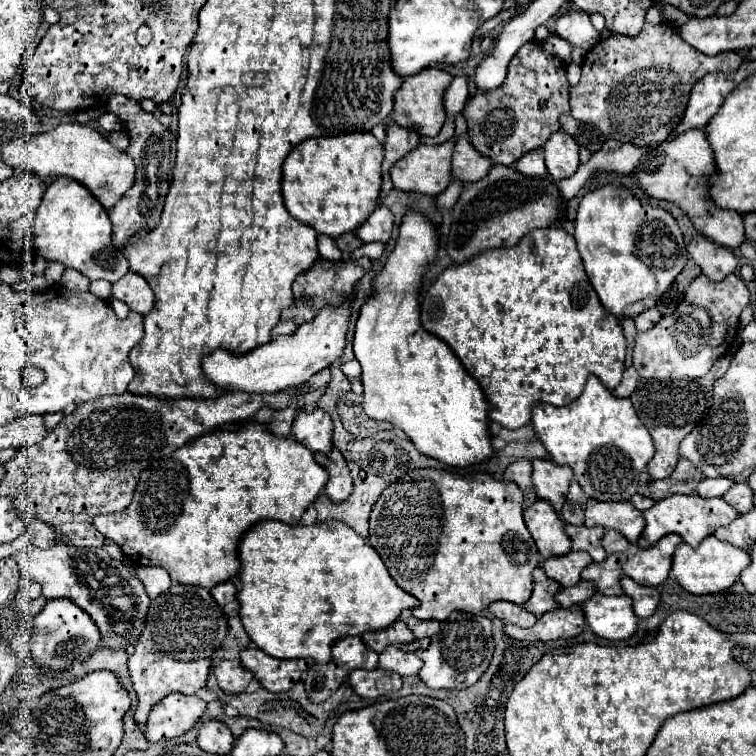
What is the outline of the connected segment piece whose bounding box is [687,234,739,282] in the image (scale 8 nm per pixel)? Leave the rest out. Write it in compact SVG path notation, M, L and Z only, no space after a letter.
M701 234L691 238L691 242L687 244L687 252L689 252L691 260L697 262L697 266L703 270L703 274L713 282L719 282L727 274L735 272L737 264L739 264L735 254L729 248L725 248Z

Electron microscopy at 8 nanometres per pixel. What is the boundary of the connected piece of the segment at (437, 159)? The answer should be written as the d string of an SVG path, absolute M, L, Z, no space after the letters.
M455 138L437 146L417 146L391 168L397 190L441 194L451 184L451 154Z

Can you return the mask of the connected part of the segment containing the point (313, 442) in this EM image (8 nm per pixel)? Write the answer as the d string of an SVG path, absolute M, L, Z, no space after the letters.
M321 408L313 410L313 412L305 412L301 410L291 426L291 436L301 442L303 446L307 446L311 452L321 452L321 454L329 454L331 452L331 436L333 436L333 422L331 416L327 412L323 412Z

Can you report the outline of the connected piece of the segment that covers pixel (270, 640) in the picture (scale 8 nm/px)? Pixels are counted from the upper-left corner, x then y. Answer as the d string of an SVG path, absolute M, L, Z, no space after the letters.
M337 520L333 526L259 522L241 538L239 560L241 622L249 638L273 658L313 658L327 664L337 640L383 630L399 620L403 610L419 606L415 596L395 584L373 546Z

